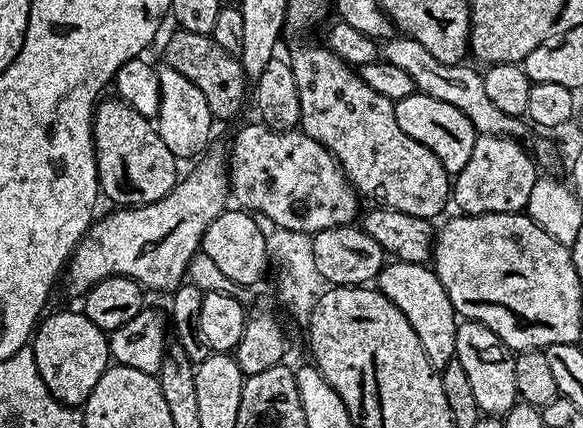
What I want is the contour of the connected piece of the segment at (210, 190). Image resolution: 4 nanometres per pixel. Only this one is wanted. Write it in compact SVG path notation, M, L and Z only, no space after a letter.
M209 150L192 166L192 173L158 202L124 206L93 223L68 259L66 280L68 276L70 295L83 297L108 276L128 276L140 281L145 289L165 294L175 292L185 283L188 267L201 251L206 228L230 204L225 153Z

